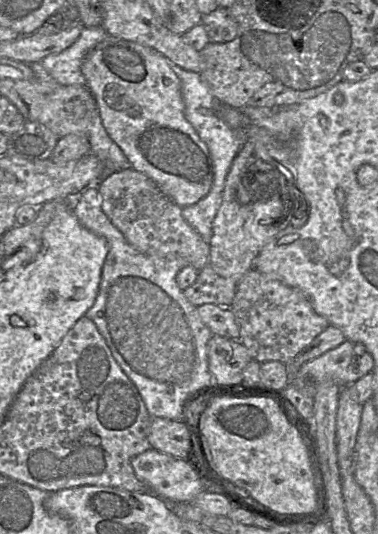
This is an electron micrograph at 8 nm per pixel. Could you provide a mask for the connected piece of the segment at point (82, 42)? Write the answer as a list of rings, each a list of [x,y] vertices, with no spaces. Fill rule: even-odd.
[[[102,26],[84,27],[78,39],[64,51],[52,54],[40,61],[52,77],[61,85],[86,86],[81,65],[88,53],[107,37]]]

